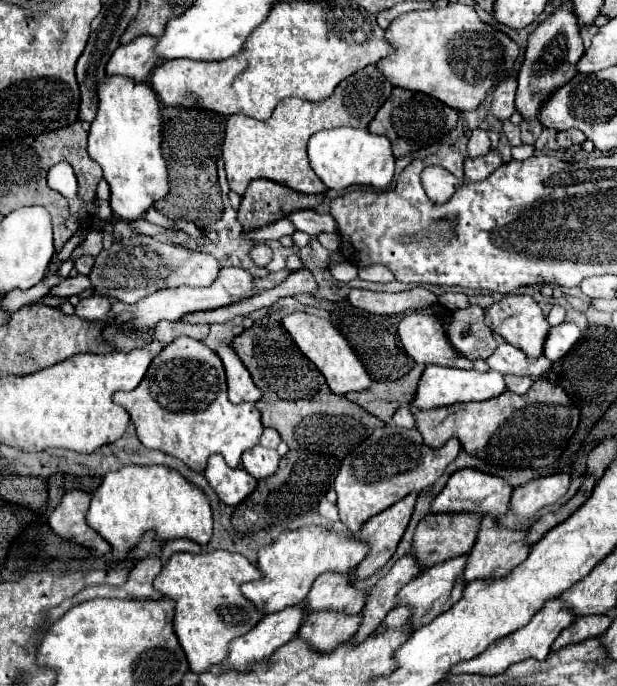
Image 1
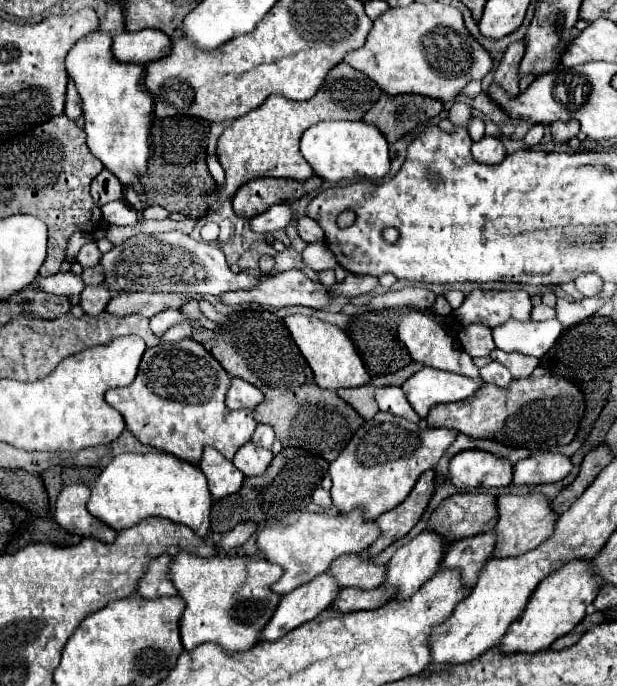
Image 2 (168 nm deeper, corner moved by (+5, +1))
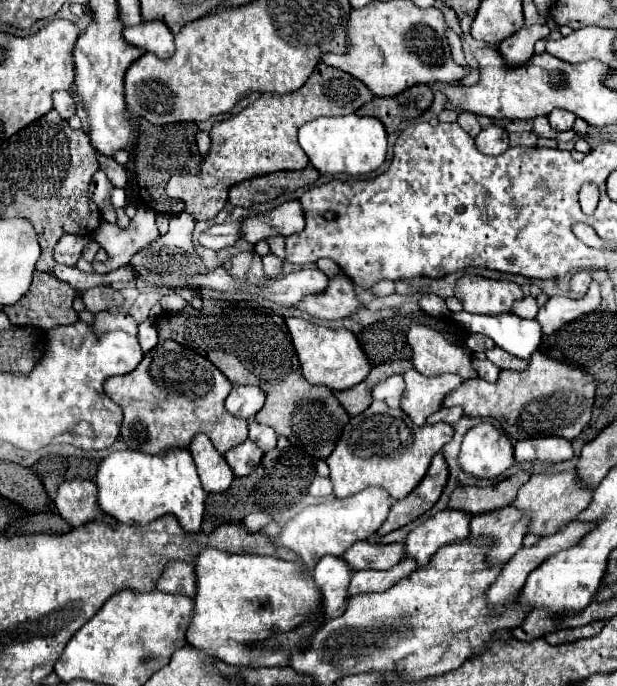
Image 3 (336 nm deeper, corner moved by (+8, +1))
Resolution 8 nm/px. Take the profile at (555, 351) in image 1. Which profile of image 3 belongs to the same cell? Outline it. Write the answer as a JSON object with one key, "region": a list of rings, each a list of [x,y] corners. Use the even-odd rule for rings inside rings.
{"region":[[[467,311],[451,313],[469,333],[491,337],[497,347],[519,359],[529,359],[541,345],[543,331],[537,319],[521,319],[515,313],[501,313],[495,317],[473,315]]]}

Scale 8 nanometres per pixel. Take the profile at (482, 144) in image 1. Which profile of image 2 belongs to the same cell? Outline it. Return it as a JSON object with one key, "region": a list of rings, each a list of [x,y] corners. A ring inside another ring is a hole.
{"region":[[[472,117],[470,125],[468,125],[468,131],[470,131],[470,137],[474,141],[480,141],[480,137],[484,137],[484,121],[478,119],[478,117]]]}

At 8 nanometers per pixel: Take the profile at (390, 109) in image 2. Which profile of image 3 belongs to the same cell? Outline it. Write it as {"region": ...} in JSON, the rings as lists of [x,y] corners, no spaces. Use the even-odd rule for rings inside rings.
{"region":[[[415,85],[405,89],[395,97],[373,97],[367,105],[363,105],[357,115],[377,117],[387,133],[399,131],[401,123],[413,121],[423,115],[433,103],[433,91],[427,85]]]}

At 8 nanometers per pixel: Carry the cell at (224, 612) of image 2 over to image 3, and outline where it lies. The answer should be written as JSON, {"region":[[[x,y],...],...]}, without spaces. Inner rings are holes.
{"region":[[[203,549],[195,559],[195,577],[197,577],[197,593],[193,597],[195,609],[187,629],[187,643],[203,649],[205,653],[229,663],[229,665],[251,665],[251,667],[283,667],[287,651],[265,649],[265,659],[245,659],[247,643],[265,641],[275,633],[285,633],[287,629],[295,629],[307,621],[321,625],[321,592],[313,585],[309,573],[301,573],[299,563],[283,561],[277,557],[261,557],[261,555],[235,555],[217,549]]]}

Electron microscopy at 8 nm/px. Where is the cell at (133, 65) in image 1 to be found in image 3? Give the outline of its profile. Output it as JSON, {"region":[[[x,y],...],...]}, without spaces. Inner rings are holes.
{"region":[[[143,21],[135,27],[125,27],[123,37],[129,45],[155,53],[159,59],[167,59],[173,55],[173,33],[161,21]]]}

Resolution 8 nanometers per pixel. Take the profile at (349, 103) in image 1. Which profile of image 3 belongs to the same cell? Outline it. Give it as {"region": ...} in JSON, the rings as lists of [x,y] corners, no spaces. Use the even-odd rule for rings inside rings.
{"region":[[[319,63],[307,83],[293,93],[263,93],[255,103],[241,113],[219,121],[211,129],[211,151],[201,163],[201,175],[173,174],[167,181],[167,195],[185,203],[185,211],[195,221],[213,221],[225,207],[229,187],[245,179],[275,171],[299,171],[307,167],[309,159],[297,143],[297,129],[323,115],[349,115],[369,103],[373,93],[353,75]]]}

